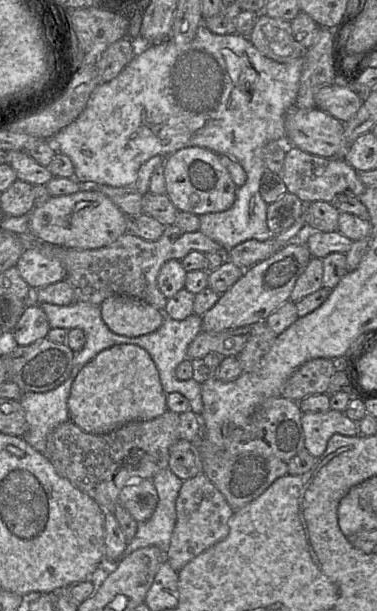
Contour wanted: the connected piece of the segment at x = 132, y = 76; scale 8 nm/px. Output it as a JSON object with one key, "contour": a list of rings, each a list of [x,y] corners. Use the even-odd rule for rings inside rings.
{"contour":[[[202,24],[197,30],[195,38],[188,44],[176,44],[173,39],[166,39],[153,43],[146,51],[136,55],[120,74],[104,83],[100,83],[90,95],[83,112],[69,125],[61,129],[52,139],[56,151],[68,156],[74,166],[74,178],[80,184],[100,184],[113,187],[133,187],[140,166],[155,155],[168,157],[172,153],[186,147],[202,147],[216,154],[225,154],[237,161],[246,172],[247,179],[244,185],[237,187],[236,198],[233,205],[222,212],[205,213],[199,216],[199,231],[207,237],[222,245],[224,250],[231,250],[236,245],[247,240],[255,239],[265,241],[273,237],[267,226],[267,206],[260,194],[260,181],[267,170],[263,161],[263,149],[271,141],[284,142],[286,140],[285,118],[287,113],[295,106],[300,77],[304,66],[304,58],[299,57],[289,62],[277,62],[262,54],[247,36],[241,34],[218,35]]]}

